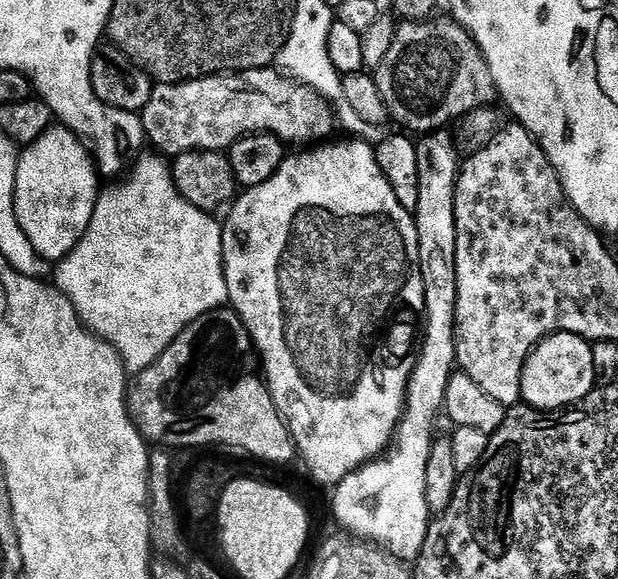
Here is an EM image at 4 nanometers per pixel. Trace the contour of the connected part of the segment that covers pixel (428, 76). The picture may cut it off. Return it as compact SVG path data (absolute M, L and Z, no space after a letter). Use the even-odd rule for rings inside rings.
M455 20L436 21L401 21L386 60L374 72L391 121L408 132L447 127L497 97L488 65L472 35Z

